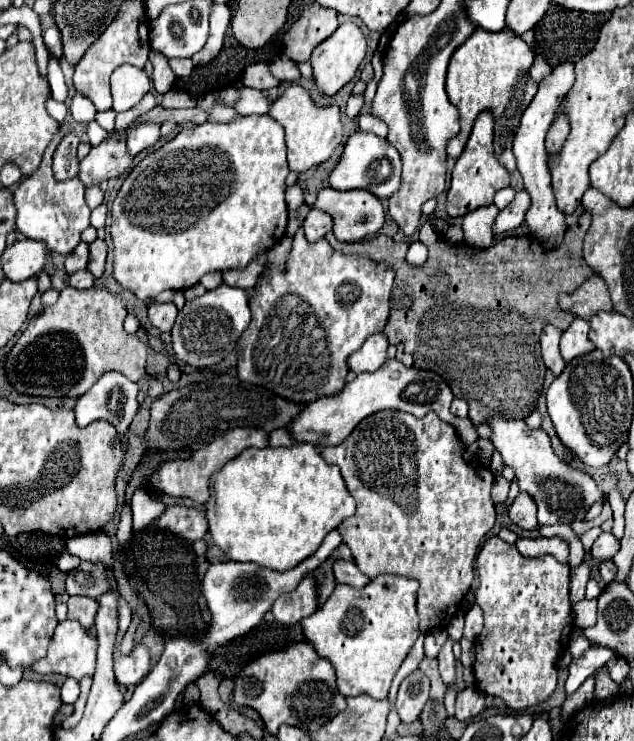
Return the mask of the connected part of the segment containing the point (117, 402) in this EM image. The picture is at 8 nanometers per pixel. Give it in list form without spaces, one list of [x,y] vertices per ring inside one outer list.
[[[109,371],[109,373],[101,375],[99,381],[85,395],[81,395],[77,399],[77,405],[75,405],[77,425],[85,427],[97,419],[107,419],[117,427],[119,435],[123,435],[125,429],[131,425],[133,417],[137,415],[137,409],[139,409],[137,393],[139,393],[139,385],[135,381],[129,381],[125,375],[119,375],[117,371]]]

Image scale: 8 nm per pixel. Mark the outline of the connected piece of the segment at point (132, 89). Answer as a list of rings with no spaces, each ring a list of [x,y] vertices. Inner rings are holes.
[[[131,65],[117,67],[111,75],[113,109],[117,113],[131,109],[145,97],[145,93],[149,93],[149,89],[151,89],[151,81],[143,69]]]

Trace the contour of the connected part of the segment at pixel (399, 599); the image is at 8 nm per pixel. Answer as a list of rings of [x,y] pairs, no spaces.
[[[379,575],[361,589],[337,583],[325,605],[301,621],[307,641],[333,663],[337,687],[345,697],[359,693],[387,697],[397,669],[419,637],[417,589],[415,579],[399,575]]]

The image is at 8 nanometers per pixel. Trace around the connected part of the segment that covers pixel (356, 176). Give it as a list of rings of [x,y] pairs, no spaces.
[[[357,131],[349,137],[337,167],[329,175],[329,185],[333,189],[339,191],[367,189],[379,199],[389,199],[399,189],[399,183],[401,183],[401,157],[397,149],[387,139],[363,131]]]

